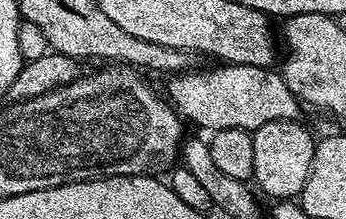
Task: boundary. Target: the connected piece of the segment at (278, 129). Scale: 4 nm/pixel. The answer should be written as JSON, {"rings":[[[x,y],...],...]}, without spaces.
{"rings":[[[294,119],[269,121],[269,125],[261,125],[261,129],[253,132],[253,183],[260,192],[272,195],[272,200],[291,201],[303,194],[317,139],[301,124]]]}

